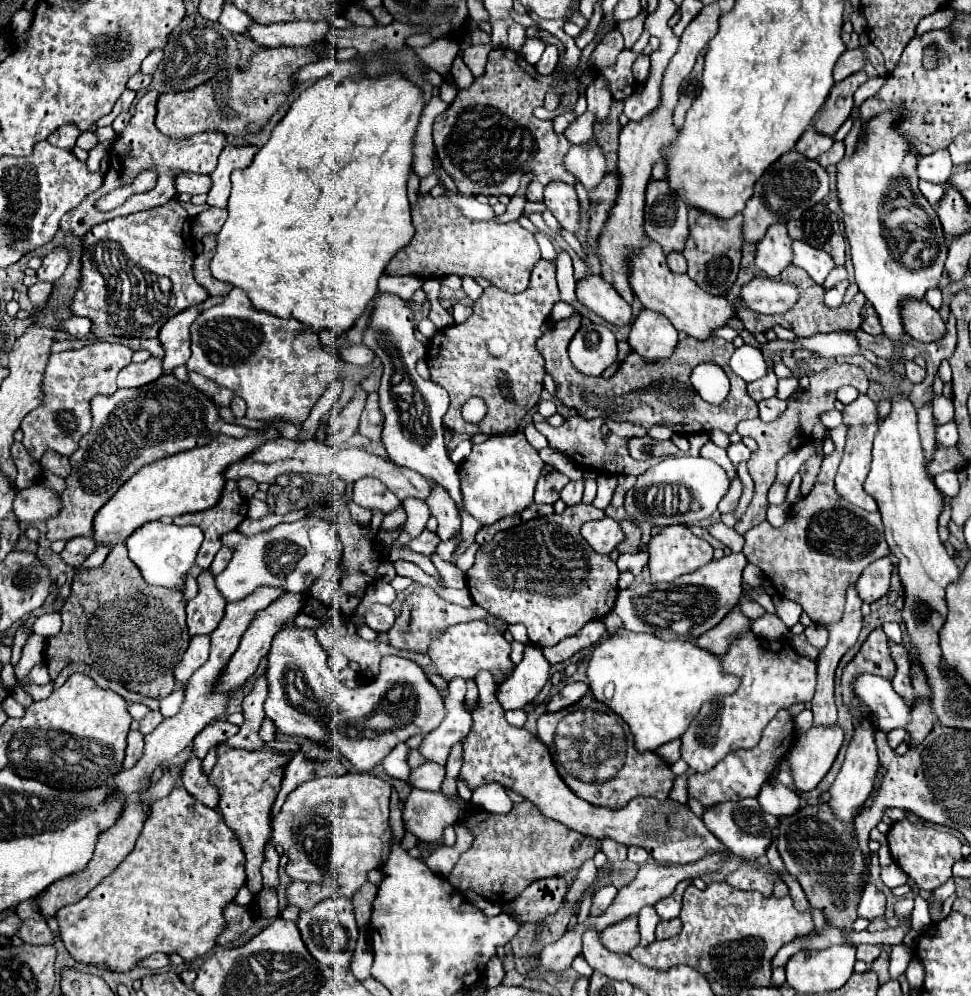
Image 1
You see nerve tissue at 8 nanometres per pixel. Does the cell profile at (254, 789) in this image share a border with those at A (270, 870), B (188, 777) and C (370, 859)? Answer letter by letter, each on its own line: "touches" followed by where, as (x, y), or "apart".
A: touches (261, 865)
B: touches (214, 789)
C: touches (270, 827)

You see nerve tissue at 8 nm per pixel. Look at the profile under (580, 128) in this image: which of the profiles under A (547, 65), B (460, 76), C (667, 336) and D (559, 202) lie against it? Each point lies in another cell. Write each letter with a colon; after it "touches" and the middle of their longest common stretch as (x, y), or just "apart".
A: apart
B: apart
C: apart
D: apart

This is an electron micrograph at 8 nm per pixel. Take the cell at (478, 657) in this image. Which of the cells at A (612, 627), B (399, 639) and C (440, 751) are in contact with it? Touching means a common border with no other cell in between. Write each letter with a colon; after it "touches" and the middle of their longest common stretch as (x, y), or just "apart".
A: apart
B: touches (455, 624)
C: touches (458, 677)

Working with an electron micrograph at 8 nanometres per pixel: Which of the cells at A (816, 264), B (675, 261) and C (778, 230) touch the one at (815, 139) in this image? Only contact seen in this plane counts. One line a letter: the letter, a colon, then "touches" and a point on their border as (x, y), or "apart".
A: apart
B: apart
C: apart

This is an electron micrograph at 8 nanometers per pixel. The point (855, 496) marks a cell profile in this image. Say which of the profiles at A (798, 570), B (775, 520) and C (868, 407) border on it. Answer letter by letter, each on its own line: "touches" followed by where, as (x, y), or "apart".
A: touches (834, 481)
B: apart
C: touches (862, 424)

